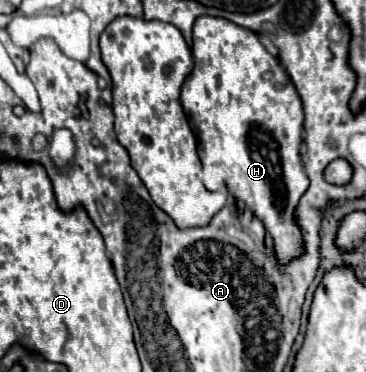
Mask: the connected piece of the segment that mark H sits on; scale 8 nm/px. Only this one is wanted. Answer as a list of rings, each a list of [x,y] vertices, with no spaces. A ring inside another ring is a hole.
[[[198,16],[192,28],[192,56],[194,68],[182,86],[182,106],[198,132],[198,154],[206,176],[226,182],[232,198],[252,210],[264,224],[274,242],[280,262],[288,262],[302,254],[300,228],[294,224],[294,208],[308,188],[308,178],[302,168],[300,142],[304,130],[304,110],[300,96],[290,80],[286,68],[272,56],[260,38],[226,18]]]

